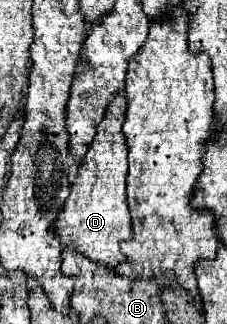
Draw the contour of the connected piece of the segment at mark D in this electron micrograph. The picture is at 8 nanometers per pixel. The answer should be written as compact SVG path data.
M117 94L107 108L105 118L97 126L95 142L91 142L91 150L79 162L79 170L75 180L69 184L69 198L63 204L63 212L53 224L55 234L59 234L61 244L73 246L79 254L87 256L93 262L99 262L107 268L115 268L123 262L121 242L131 238L131 216L127 208L127 142L121 132L123 118L127 110L125 94Z

